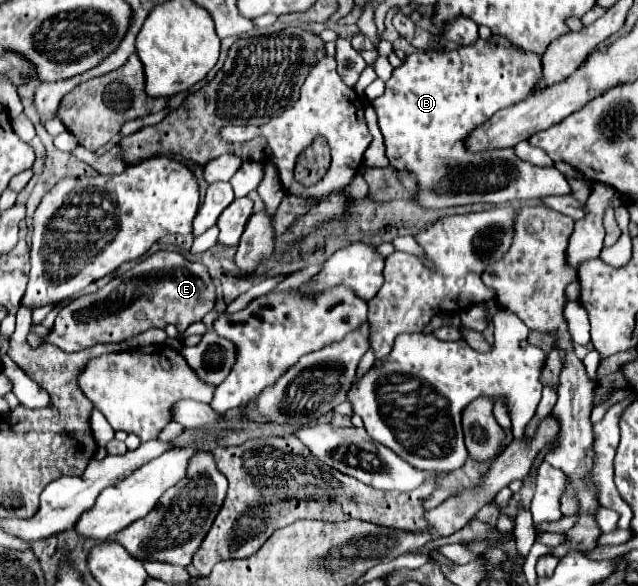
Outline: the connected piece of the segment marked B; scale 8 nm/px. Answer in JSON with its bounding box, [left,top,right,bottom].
[372,34,570,210]

